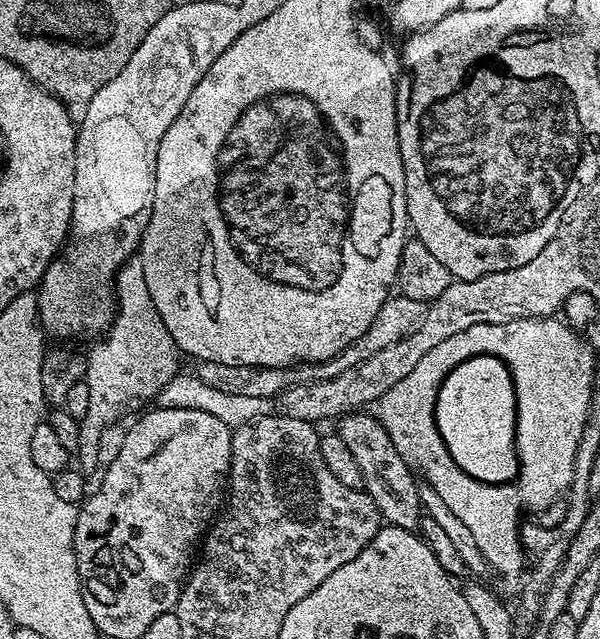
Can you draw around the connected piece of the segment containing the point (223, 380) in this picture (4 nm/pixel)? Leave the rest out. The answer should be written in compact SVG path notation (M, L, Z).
M401 293L389 294L387 301L378 309L374 321L370 321L370 329L358 337L342 353L338 353L329 359L323 359L317 363L302 363L291 367L255 367L254 365L222 365L221 363L199 364L198 378L214 385L214 389L222 389L222 393L238 393L241 397L262 397L263 399L275 400L287 387L293 387L299 383L317 383L318 381L330 381L330 377L338 377L346 373L346 369L354 369L354 365L362 365L369 357L374 357L381 349L386 349L402 337L406 337L420 324L424 316L426 304L422 301L412 301Z

